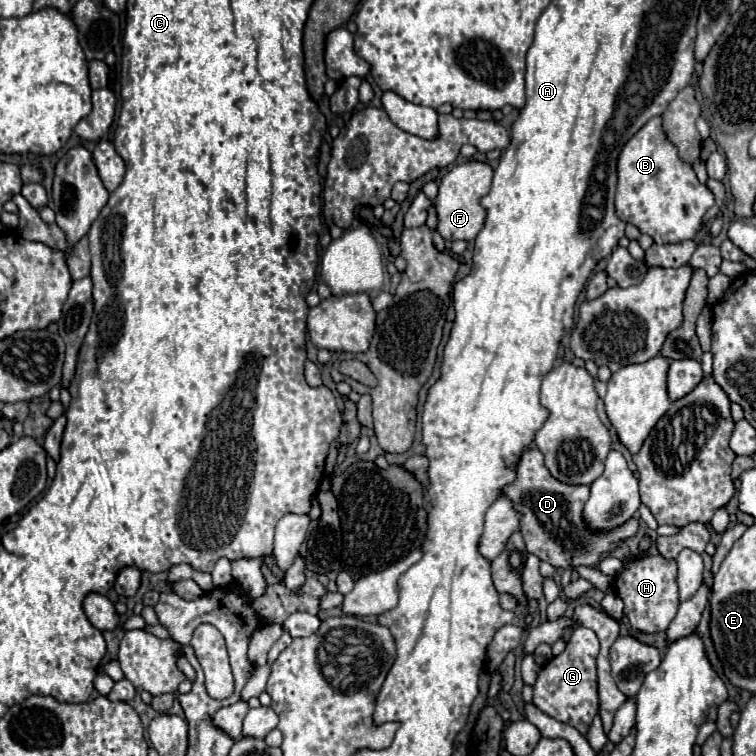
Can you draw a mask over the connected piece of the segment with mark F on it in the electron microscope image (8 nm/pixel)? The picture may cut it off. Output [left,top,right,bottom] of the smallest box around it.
[433,162,493,240]

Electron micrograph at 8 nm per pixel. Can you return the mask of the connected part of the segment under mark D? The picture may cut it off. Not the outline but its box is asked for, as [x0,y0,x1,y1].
[503,446,639,568]

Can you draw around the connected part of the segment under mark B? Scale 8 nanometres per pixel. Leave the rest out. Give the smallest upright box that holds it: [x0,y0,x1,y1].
[615,118,715,244]

